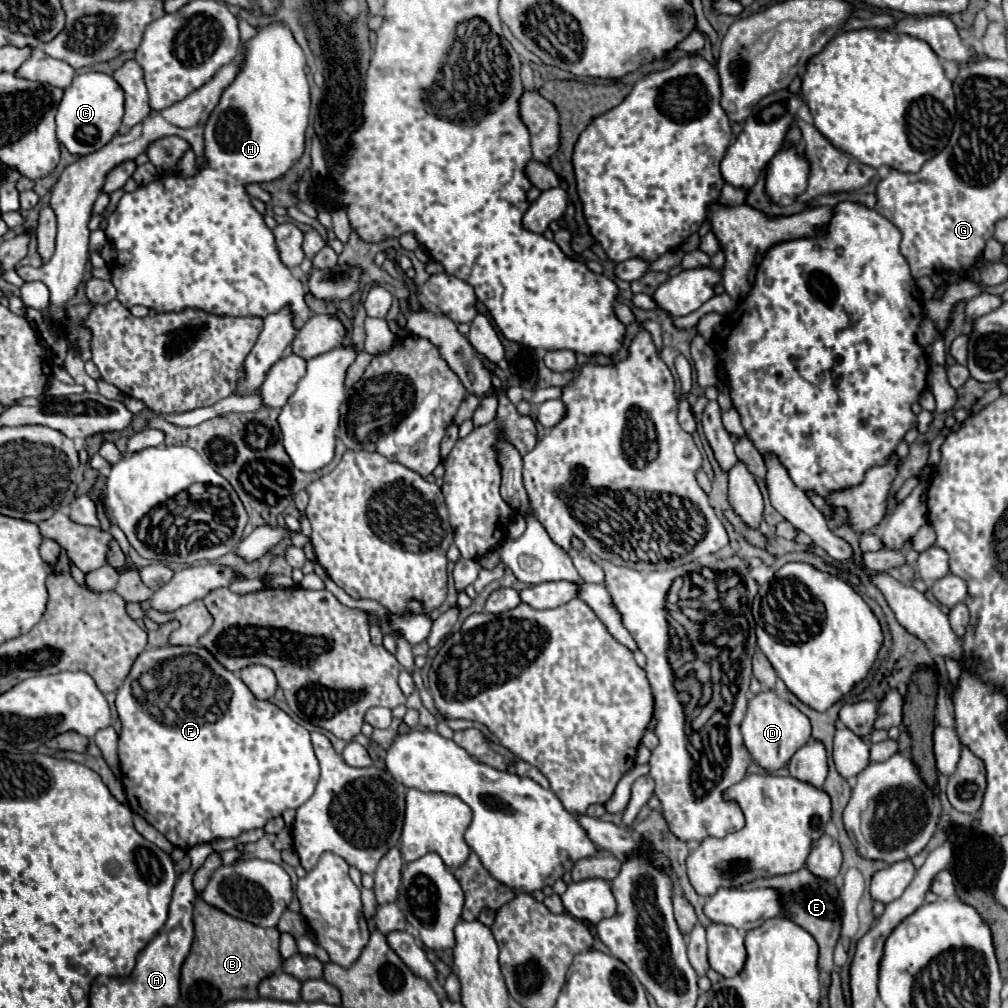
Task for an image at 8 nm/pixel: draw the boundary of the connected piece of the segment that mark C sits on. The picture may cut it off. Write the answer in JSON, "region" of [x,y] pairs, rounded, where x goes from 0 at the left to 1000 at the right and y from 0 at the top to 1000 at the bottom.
{"region":[[[101,71],[77,73],[69,87],[63,89],[63,97],[56,113],[56,137],[73,155],[85,155],[99,149],[117,131],[119,119],[123,115],[123,91],[111,79],[111,75]]]}

